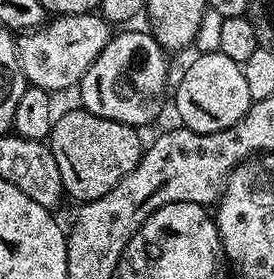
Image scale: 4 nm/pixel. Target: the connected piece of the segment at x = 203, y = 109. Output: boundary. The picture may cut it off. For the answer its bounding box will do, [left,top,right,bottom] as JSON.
[173,51,253,133]

